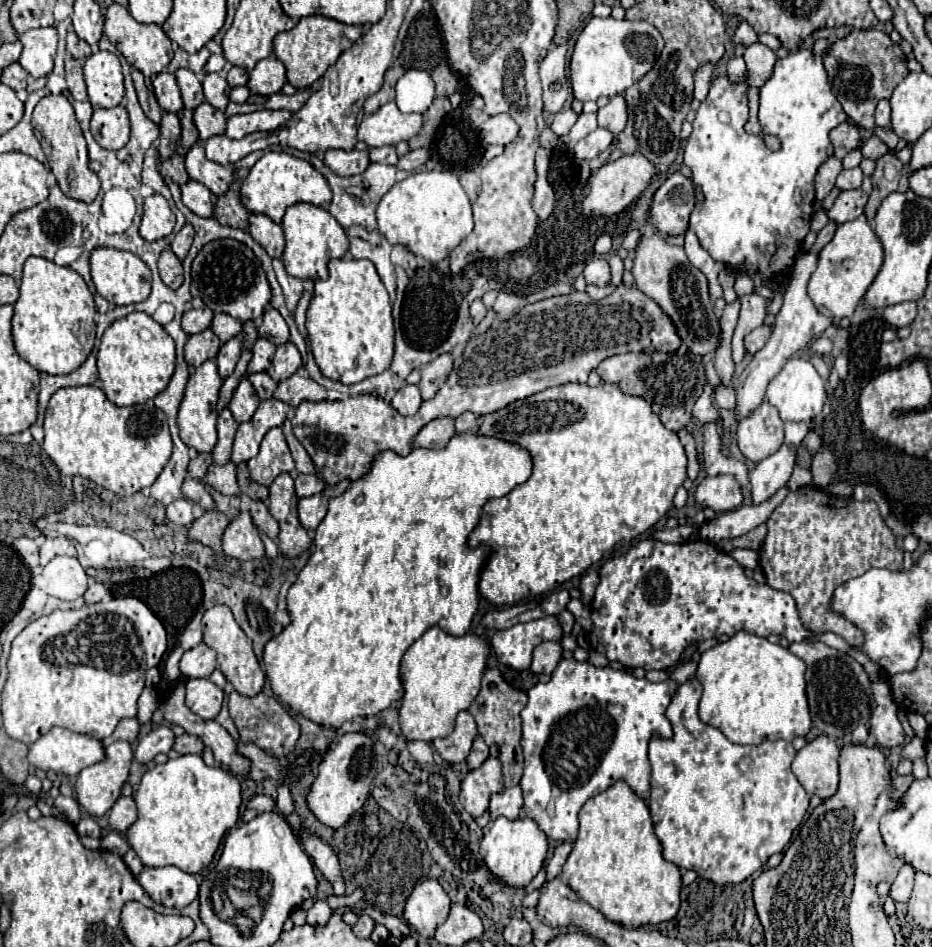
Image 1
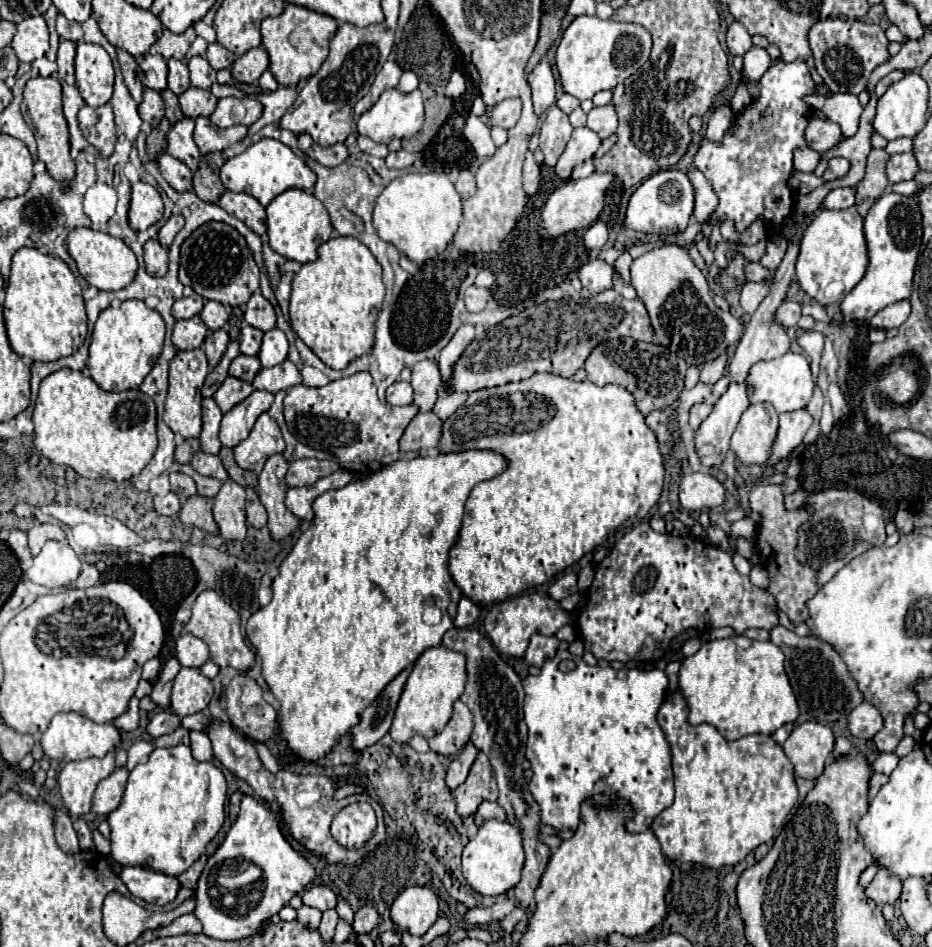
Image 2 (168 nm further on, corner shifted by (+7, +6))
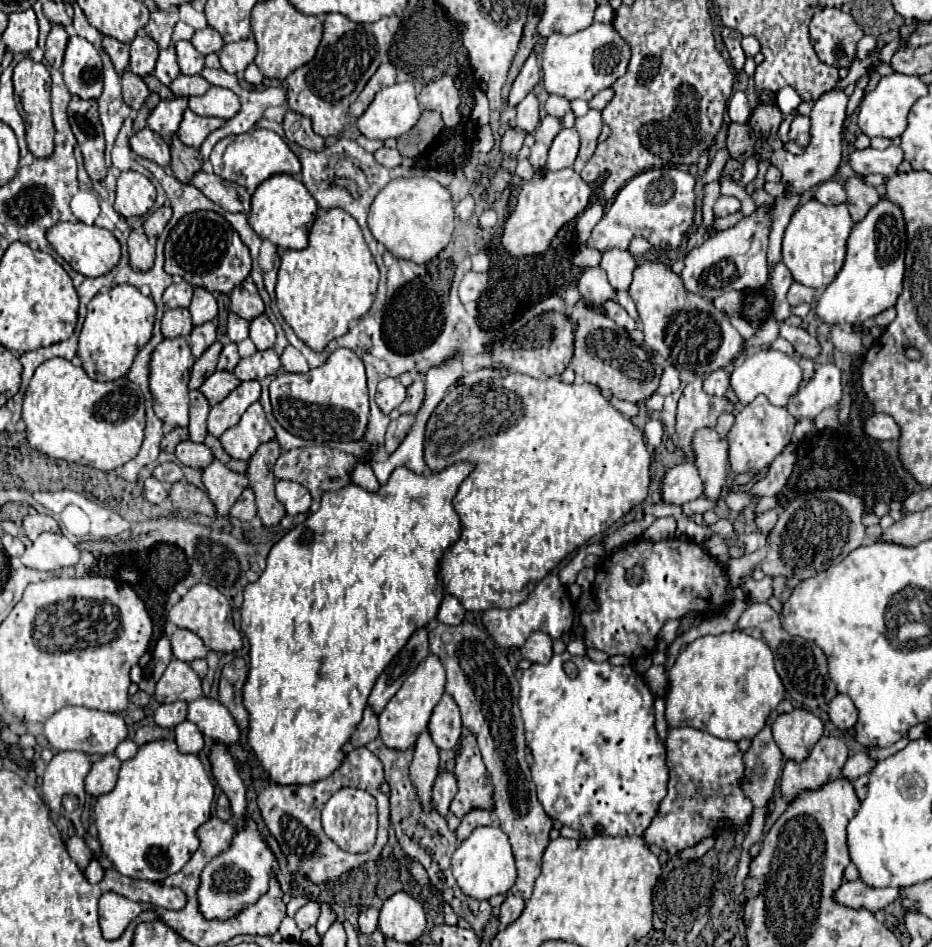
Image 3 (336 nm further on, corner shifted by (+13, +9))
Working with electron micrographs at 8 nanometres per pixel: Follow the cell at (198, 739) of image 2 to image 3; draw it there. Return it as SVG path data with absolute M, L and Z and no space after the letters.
M182 721L174 727L174 733L180 753L198 753L204 747L204 737L192 721Z

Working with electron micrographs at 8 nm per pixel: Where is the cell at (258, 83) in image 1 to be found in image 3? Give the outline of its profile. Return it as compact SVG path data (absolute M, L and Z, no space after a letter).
M250 35L248 39L226 43L220 53L220 65L226 73L244 73L244 69L254 61L256 57L256 41Z

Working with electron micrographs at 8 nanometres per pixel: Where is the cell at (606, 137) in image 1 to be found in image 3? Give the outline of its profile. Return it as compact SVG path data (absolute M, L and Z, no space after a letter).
M562 129L550 145L546 169L548 171L560 171L560 169L572 167L576 153L578 153L578 145L580 145L580 139L578 139L576 129Z

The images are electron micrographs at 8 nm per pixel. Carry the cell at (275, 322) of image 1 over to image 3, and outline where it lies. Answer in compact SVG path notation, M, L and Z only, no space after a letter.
M246 277L236 289L232 289L230 311L234 311L236 315L240 315L242 319L248 319L248 321L252 321L252 317L258 317L260 313L264 313L264 303L256 291L252 277Z

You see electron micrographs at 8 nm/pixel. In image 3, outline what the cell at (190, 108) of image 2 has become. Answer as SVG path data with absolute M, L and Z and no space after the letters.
M178 75L172 83L170 89L174 95L204 95L208 91L210 83L202 75Z

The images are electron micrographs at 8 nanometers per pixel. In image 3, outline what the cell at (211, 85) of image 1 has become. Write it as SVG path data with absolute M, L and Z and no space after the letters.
M178 41L176 55L178 55L180 71L184 75L198 75L204 69L204 55L198 53L190 41Z

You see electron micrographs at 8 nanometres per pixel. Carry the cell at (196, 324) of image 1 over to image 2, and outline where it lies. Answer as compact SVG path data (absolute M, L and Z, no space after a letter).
M192 294L192 296L188 296L188 298L180 298L180 300L174 302L174 306L172 306L172 316L174 316L176 320L188 320L188 318L200 314L202 306L204 306L202 296Z

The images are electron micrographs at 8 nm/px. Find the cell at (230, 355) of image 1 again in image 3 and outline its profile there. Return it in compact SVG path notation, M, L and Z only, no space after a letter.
M208 321L208 323L194 327L188 341L190 341L192 355L200 357L200 353L204 353L204 349L208 349L208 345L212 345L216 341L216 325L212 321Z

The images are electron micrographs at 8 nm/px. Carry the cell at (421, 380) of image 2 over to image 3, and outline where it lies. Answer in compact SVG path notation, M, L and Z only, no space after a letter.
M418 377L418 379L408 387L408 395L406 395L404 403L398 407L398 411L400 411L400 413L410 413L410 415L414 415L414 413L418 413L422 401L424 401L424 381Z

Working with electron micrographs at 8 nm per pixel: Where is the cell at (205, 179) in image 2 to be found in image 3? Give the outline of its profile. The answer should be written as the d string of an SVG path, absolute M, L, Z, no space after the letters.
M176 133L172 135L172 141L170 141L170 169L172 169L172 175L184 183L190 183L192 173L202 169L202 157L198 149L184 145Z

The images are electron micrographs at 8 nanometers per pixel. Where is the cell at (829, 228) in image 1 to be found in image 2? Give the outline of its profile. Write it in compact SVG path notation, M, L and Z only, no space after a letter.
M790 242L788 244L788 250L786 250L786 256L782 260L782 264L778 266L776 270L776 276L774 276L774 284L768 292L768 296L762 300L762 304L758 306L758 310L752 314L750 318L750 324L748 328L744 330L744 336L740 338L740 344L736 348L736 354L734 354L734 360L730 362L730 378L732 380L738 380L742 382L750 368L760 362L760 360L772 360L772 358L778 358L782 354L786 354L790 350L790 338L786 334L784 328L778 328L778 324L772 324L772 316L776 312L776 308L782 304L786 292L788 292L788 284L790 280L794 278L794 266L796 266L796 258L798 258L798 252L800 252L800 242Z

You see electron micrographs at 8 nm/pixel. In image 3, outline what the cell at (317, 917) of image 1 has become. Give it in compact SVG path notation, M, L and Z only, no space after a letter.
M310 901L310 903L306 903L304 907L300 907L300 909L296 911L294 921L296 921L296 925L304 931L304 929L308 929L308 927L316 925L318 915L320 915L320 905L318 905L318 903L314 903L314 901Z

